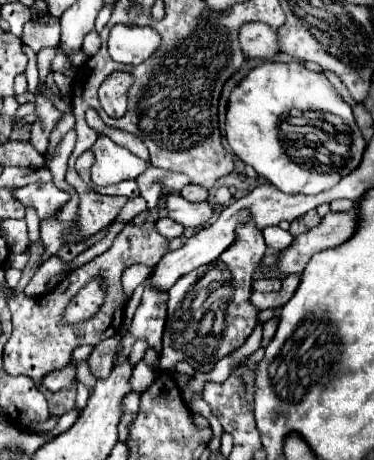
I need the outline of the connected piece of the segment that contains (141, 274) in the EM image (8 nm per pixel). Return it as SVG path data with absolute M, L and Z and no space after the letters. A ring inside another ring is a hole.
M133 265L129 269L125 269L123 273L123 289L125 293L133 293L139 285L145 285L149 281L153 273L153 267L145 267L145 265Z

